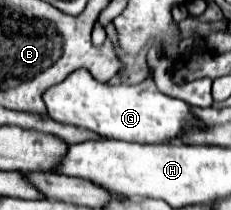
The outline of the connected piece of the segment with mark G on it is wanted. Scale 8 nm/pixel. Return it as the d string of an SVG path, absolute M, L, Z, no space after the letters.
M150 68L149 77L139 85L99 83L91 77L89 71L79 69L71 73L63 83L49 87L43 95L43 101L53 121L93 131L103 139L107 137L137 143L171 143L179 139L187 129L205 129L205 123L193 117L191 105L157 91Z

